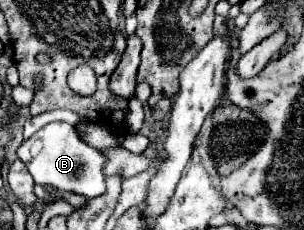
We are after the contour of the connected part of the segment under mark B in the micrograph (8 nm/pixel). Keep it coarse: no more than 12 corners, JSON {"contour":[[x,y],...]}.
{"contour":[[68,123],[16,153],[34,183],[84,197],[106,191],[104,157]]}

